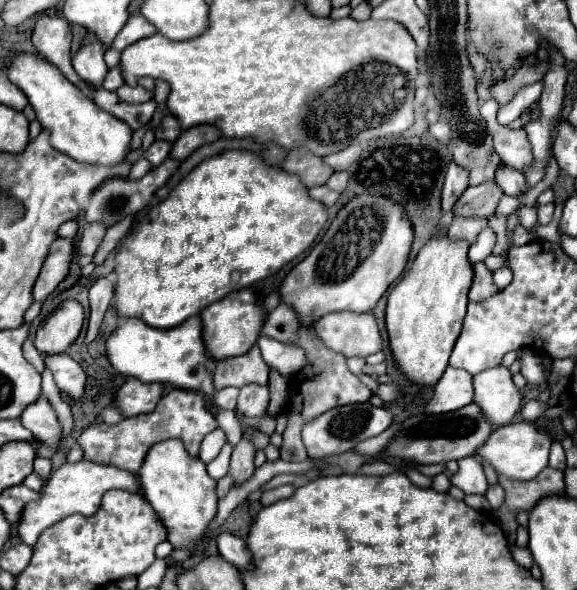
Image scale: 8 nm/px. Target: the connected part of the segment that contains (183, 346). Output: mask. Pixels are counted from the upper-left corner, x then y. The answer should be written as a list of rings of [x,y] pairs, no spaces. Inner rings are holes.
[[[191,316],[171,330],[157,330],[141,320],[123,320],[107,340],[107,356],[117,372],[141,382],[161,382],[183,390],[195,390],[213,400],[215,358],[211,358],[205,350],[201,316]]]

